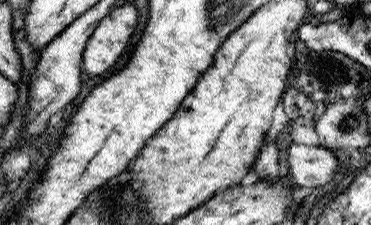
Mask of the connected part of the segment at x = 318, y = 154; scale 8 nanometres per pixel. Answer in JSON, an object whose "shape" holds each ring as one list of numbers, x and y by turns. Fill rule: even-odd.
{"shape":[[292,142,288,149,288,162,294,187,300,193,314,187,330,186,339,171,341,161,333,151,321,146,309,146]]}

